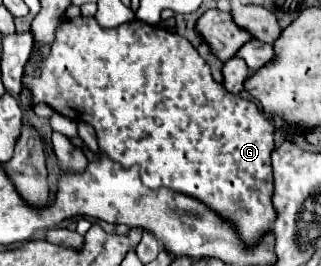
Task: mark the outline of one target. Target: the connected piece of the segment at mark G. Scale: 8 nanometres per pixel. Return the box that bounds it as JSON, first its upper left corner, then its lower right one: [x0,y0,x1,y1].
[25,16,275,248]

